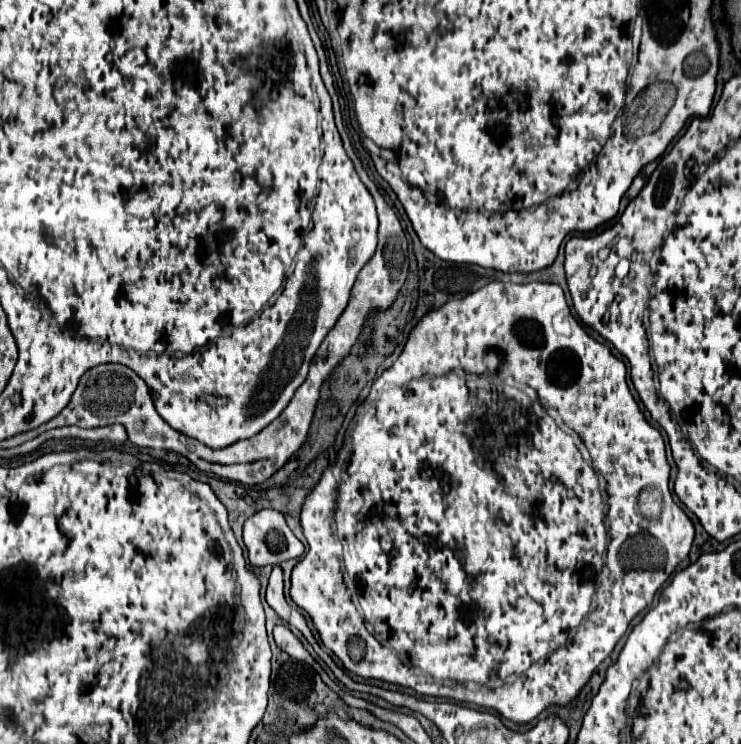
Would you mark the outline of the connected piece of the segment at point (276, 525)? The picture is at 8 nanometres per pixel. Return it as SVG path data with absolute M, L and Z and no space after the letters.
M262 509L244 521L244 545L254 567L278 565L304 553L304 545L276 509Z

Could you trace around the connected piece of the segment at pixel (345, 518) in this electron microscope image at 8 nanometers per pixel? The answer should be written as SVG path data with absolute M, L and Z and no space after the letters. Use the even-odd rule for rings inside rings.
M494 281L494 283L490 283L490 285L486 285L486 287L482 287L482 289L478 289L478 291L474 291L474 293L470 293L470 295L466 295L466 297L464 297L464 299L460 299L460 301L448 301L448 303L446 303L446 305L442 305L442 307L440 307L440 309L434 309L434 311L430 311L430 313L428 313L428 315L426 315L426 317L424 317L424 319L422 319L422 321L420 321L420 323L418 323L418 325L416 325L416 327L414 327L414 331L412 331L412 333L410 333L410 337L408 337L408 341L406 341L406 345L404 345L404 351L402 351L402 353L400 353L400 357L398 357L398 359L396 359L396 361L394 361L394 365L392 365L392 367L390 367L390 369L386 369L386 371L384 371L384 373L382 373L382 375L380 375L380 377L378 377L378 379L376 379L376 383L374 383L374 385L372 385L372 391L370 391L370 394L369 394L369 395L368 395L368 397L367 397L367 398L366 398L366 400L364 400L364 401L363 401L363 403L362 403L362 404L361 404L361 405L360 405L360 406L359 406L359 407L358 407L358 408L357 408L357 410L356 410L356 414L355 414L355 416L354 416L354 418L353 418L353 422L351 422L351 423L350 423L350 425L349 425L349 427L348 427L348 429L347 429L347 431L346 431L346 435L345 435L345 441L344 441L344 443L343 443L343 445L342 445L342 447L341 447L341 448L340 448L340 450L339 450L339 451L338 451L338 452L337 452L337 454L336 454L336 459L335 459L335 462L334 462L334 463L333 463L333 464L332 464L332 465L331 465L331 471L324 471L324 475L322 475L322 479L320 479L320 481L318 481L318 485L316 485L316 487L314 487L314 489L312 489L312 491L310 491L310 495L308 495L308 497L306 497L306 503L304 503L304 507L302 507L302 515L300 515L300 523L302 523L302 529L304 529L304 537L306 537L306 541L308 541L308 547L310 547L310 549L308 549L308 553L306 553L306 555L304 555L304 557L302 557L302 559L300 559L300 561L298 561L298 565L296 565L296 567L294 567L294 569L292 569L292 589L290 589L290 595L292 595L292 599L294 599L294 601L296 601L296 603L298 603L298 605L300 605L300 607L302 607L302 609L304 609L304 611L306 611L306 613L308 613L308 615L310 615L310 617L312 617L312 621L314 621L314 625L316 625L316 629L318 629L318 633L320 633L320 639L322 639L322 643L324 643L324 645L326 645L326 647L328 647L328 649L330 649L330 651L332 651L332 653L336 653L336 655L338 655L338 659L340 659L340 661L342 661L342 663L344 663L344 667L346 667L346 669L348 669L348 671L350 671L350 673L352 673L352 675L358 675L358 677L362 677L362 679L382 679L382 681L390 681L390 683L400 683L400 685L406 685L406 687L410 687L410 689L414 689L414 691L416 691L416 693L420 693L420 695L436 695L436 697L448 697L448 699L454 699L454 701L464 701L464 703L474 703L474 705L480 705L480 707L490 707L490 709L496 709L496 711L498 711L498 713L500 713L500 715L502 715L502 717L506 717L506 719L512 719L512 721L514 721L514 723L528 723L528 721L532 721L532 719L534 719L534 717L536 717L536 715L538 715L538 713L540 713L540 711L544 711L544 709L546 709L546 707L548 707L548 705L552 705L552 703L556 703L556 705L566 705L566 703L570 703L570 701L572 701L572 699L574 699L574 697L576 697L576 695L578 695L578 691L580 691L580 689L582 689L582 687L584 687L584 685L586 685L586 683L588 683L588 679L590 679L590 677L592 677L592 673L594 673L594 671L596 671L596 667L598 667L598 663L602 663L602 661L604 661L604 659L606 659L606 657L608 657L608 655L610 655L610 653L612 653L612 649L614 649L614 647L616 647L616 643L618 643L618 641L620 641L620 637L622 637L622 635L624 635L624 633L626 633L626 629L628 629L628 625L630 625L630 621L632 621L632 619L634 619L634 617L636 617L636 613L640 613L640 611L642 611L642 609L646 609L646 607L648 607L648 605L650 605L650 603L652 603L652 599L654 599L654 593L656 593L656 591L658 591L658 589L660 589L660 587L662 587L662 583L664 583L664 581L666 581L666 579L668 579L668 577L670 577L670 575L672 575L672 571L674 571L674 569L676 569L676 565L678 565L678 563L680 563L680 561L684 561L684 559L686 559L686 557L688 557L688 551L690 551L690 547L692 547L692 544L693 544L693 541L694 541L694 536L695 536L695 528L694 528L694 525L693 525L693 523L692 523L692 521L690 521L690 517L688 517L688 515L686 515L686 513L684 513L684 511L682 511L682 509L680 509L680 507L678 507L678 505L676 505L676 503L674 503L674 499L672 499L672 495L670 495L670 491L668 491L668 479L670 479L670 465L668 465L668 463L666 463L666 445L664 445L664 439L662 439L662 433L660 433L660 431L658 431L658 429L656 429L656 427L654 427L654 425L650 425L650 423L648 423L648 421L646 421L646 417L644 417L644 413L642 413L642 411L640 411L640 407L638 407L638 403L636 403L636 401L634 401L634 397L632 397L632 393L630 393L630 389L628 389L628 383L626 383L626 365L624 365L624 361L622 361L622 359L618 359L618 357L614 357L614 355L612 355L612 353L610 353L610 349L608 349L608 347L606 347L606 345L602 345L602 343L598 343L598 341L594 341L594 339L592 339L592 337L590 337L590 335L588 335L588 333L586 333L586 331L584 331L584 329L582 329L582 327L580 327L580 323L578 323L578 321L576 321L576 319L574 319L574 317L572 317L572 313L570 313L570 307L568 307L568 303L566 303L566 297L564 297L564 291L562 291L562 287L560 287L560 285L556 285L556 283L540 283L540 281L536 281L536 283L526 283L526 285L518 285L518 283L502 283L502 281ZM560 313L562 313L562 315L564 315L564 317L566 317L566 319L564 319L564 321L562 321L562 325L558 325L558 327L556 327L556 315L560 315ZM488 351L494 351L494 353L498 353L498 357L500 357L500 369L498 369L498 371L496 371L496 373L490 373L490 371L488 371L488 369L486 369L486 365L484 365L484 361L482 361L482 355L484 355L484 353L488 353ZM510 371L520 371L520 379L522 379L522 385L526 385L526 387L532 387L532 389L536 389L536 391L538 391L538 395L540 395L540 403L542 403L542 405L540 405L540 403L538 403L538 401L534 401L534 399L530 399L530 397L529 397L529 390L528 390L528 389L525 389L525 390L526 390L526 394L524 394L524 392L523 392L523 391L520 391L520 385L518 385L518 383L508 383L508 381L514 381L514 377L510 377ZM338 463L342 463L342 464L345 464L345 469L344 469L344 473L342 473L342 474L341 474L341 481L340 481L340 482L338 482L338 483L339 483L339 486L338 486L338 483L336 483L336 479L334 479L334 475L332 475L332 473L333 473L333 467L334 467L334 465L335 465L335 464L338 464ZM596 475L597 475L597 476L598 476L598 477L599 477L599 475L602 475L602 476L603 476L603 477L604 477L604 479L606 479L606 495L608 495L608 499L606 499L606 503L608 503L608 513L606 513L606 519L608 519L608 533L610 533L610 545L608 545L608 543L606 543L606 525L604 525L604 513L602 513L602 509L604 509L604 499L602 499L602 495L600 495L600 489L598 489L598 477L596 477ZM644 487L656 487L656 489L658 489L658 491L660 491L660 493L662 493L662 497L664 497L664 513L662 513L662 517L660 517L660 519L646 519L646 517L642 517L642 515L640 515L640 513L638 513L638 509L636 509L636 507L638 507L638 493L640 493L640 491L642 491L642 489L644 489ZM342 565L344 565L344 571L346 571L346 573L348 573L348 575L352 575L352 579L354 579L354 583L356 583L356 593L358 593L358 605L356 605L356 603L354 603L354 599L352 599L352 593L350 593L350 591L348 591L348 587L346 587L346 583L344 583L344 579L342 579ZM594 567L603 567L603 569L602 569L602 570L601 570L601 572L600 572L600 573L599 573L599 574L598 574L598 575L597 575L597 576L596 576L596 575L594 575ZM624 595L632 595L632 597L634 597L634 599L632 599L632 611L626 611L626 613L624 613ZM412 667L414 667L414 669L420 669L420 671L422 671L422 673L424 673L424 675L428 675L428 677L432 677L432 679L434 679L434 681L444 681L444 683L460 683L460 685L486 685L486 687L490 687L490 689L478 689L478 693L470 693L470 689L446 689L446 685L434 685L434 681L426 681L426 677L418 677L418 673L414 673L414 669L412 669ZM492 679L500 679L500 685L496 685L496 687L494 687L494 685L492 685Z

